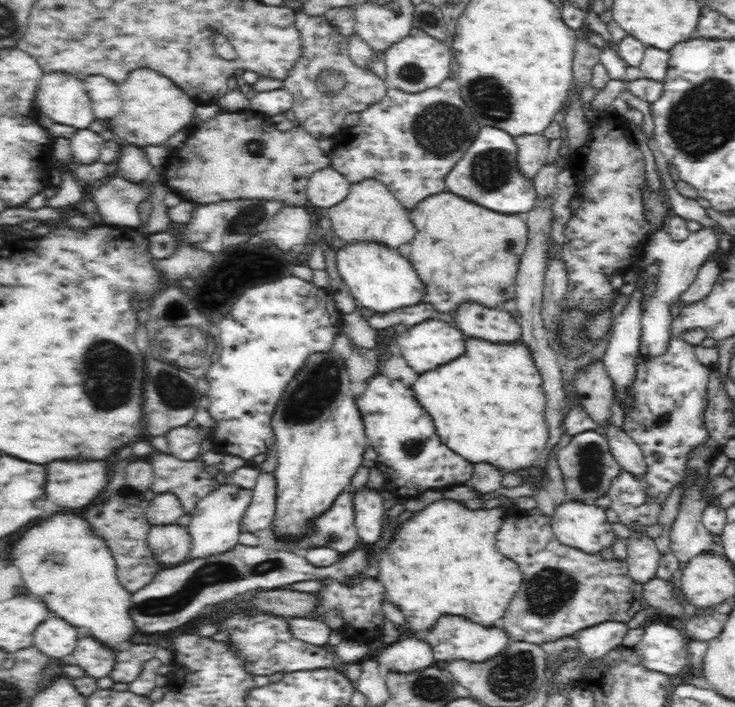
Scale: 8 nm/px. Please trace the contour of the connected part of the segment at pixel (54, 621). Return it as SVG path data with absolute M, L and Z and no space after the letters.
M62 617L44 619L33 632L33 646L50 658L62 658L77 645L80 634Z

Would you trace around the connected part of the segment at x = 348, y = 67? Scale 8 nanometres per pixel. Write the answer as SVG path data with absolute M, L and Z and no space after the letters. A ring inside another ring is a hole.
M300 12L294 16L294 26L300 40L300 57L281 80L293 96L293 118L310 136L318 140L333 138L343 130L342 119L352 112L361 113L371 104L381 101L390 88L374 70L362 68L349 58L347 37L326 22L324 15L309 16ZM340 44L340 52L338 52Z

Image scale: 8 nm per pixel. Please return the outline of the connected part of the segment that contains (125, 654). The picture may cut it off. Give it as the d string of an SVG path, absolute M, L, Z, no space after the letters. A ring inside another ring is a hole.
M137 643L124 651L118 652L114 670L110 676L115 682L131 683L135 678L140 676L144 664L156 656L159 646L148 643Z

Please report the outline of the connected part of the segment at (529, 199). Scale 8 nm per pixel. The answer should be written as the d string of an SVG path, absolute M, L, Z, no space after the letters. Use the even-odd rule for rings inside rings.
M480 127L474 142L446 176L446 189L491 211L527 213L535 206L538 191L535 190L533 181L519 172L516 154L515 137L510 133L496 127Z

